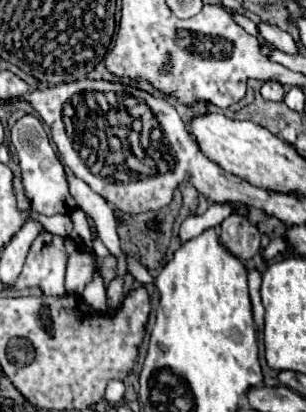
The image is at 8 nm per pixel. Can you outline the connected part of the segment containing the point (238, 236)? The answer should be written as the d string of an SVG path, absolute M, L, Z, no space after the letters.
M231 214L229 218L225 218L221 222L221 234L219 234L219 238L221 238L221 242L225 244L225 248L231 254L235 254L241 260L249 260L259 250L261 232L247 218Z

